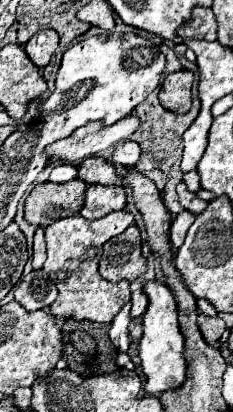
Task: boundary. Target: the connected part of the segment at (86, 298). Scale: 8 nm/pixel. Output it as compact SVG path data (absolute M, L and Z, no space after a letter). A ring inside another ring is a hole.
M119 210L119 212L109 212L107 216L97 218L93 222L75 214L71 218L61 218L45 228L47 260L43 264L43 270L49 274L49 278L55 282L59 290L59 298L49 306L53 316L109 324L113 316L123 308L123 304L131 300L127 282L113 284L101 278L97 272L103 244L109 238L125 232L125 228L131 224L133 224L133 214L127 210Z

